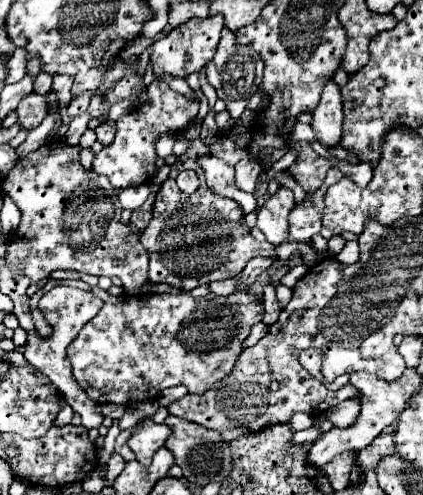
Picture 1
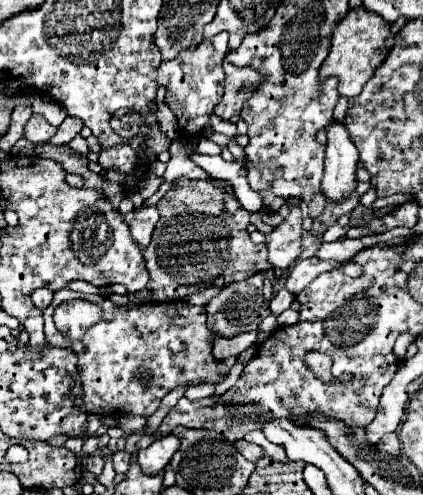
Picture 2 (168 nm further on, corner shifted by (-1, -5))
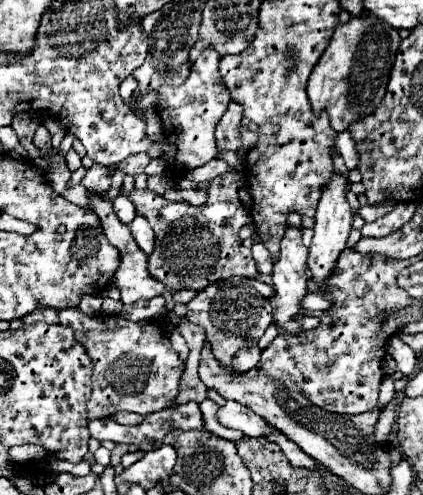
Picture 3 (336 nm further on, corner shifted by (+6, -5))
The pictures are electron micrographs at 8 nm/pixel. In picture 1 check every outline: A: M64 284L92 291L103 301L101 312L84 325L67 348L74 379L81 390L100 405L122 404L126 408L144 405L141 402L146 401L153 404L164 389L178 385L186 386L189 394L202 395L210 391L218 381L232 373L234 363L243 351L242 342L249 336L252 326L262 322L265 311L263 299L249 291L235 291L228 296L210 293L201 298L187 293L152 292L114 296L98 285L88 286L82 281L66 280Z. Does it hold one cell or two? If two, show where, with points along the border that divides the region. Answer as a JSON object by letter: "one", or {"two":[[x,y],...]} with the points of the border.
{"A":"one"}

